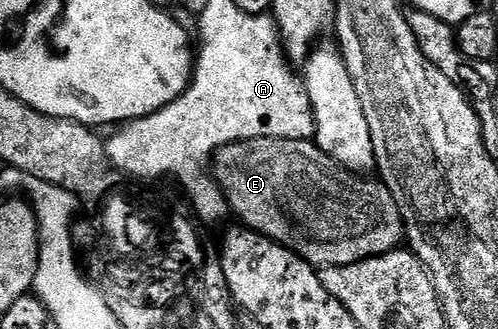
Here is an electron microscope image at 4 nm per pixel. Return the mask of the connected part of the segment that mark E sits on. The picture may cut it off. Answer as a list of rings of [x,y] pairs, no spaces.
[[[254,138],[248,142],[234,142],[228,146],[222,146],[220,150],[215,151],[213,163],[215,162],[215,171],[213,177],[223,190],[223,195],[227,197],[227,204],[230,211],[240,218],[242,225],[246,229],[271,239],[272,242],[281,244],[286,250],[292,250],[298,258],[303,258],[310,262],[316,268],[324,266],[348,266],[354,262],[360,262],[366,258],[376,258],[382,254],[388,254],[391,250],[398,250],[405,242],[405,227],[403,217],[397,208],[397,200],[389,192],[389,188],[384,186],[382,181],[374,180],[367,176],[352,174],[341,164],[335,163],[325,154],[314,141],[311,140],[289,140],[288,138]]]

